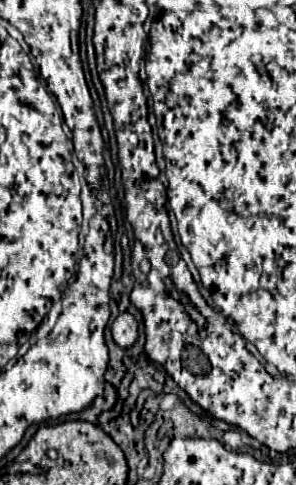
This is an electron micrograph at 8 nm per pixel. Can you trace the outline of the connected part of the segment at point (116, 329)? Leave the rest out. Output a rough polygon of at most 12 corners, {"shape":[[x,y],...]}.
{"shape":[[129,312],[113,320],[117,346],[131,348],[137,340],[137,322]]}

